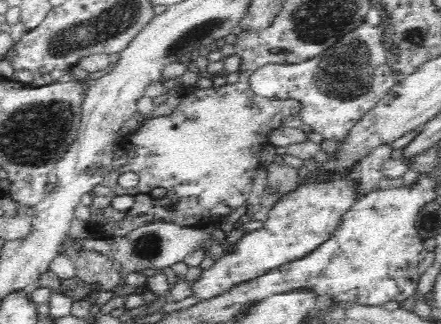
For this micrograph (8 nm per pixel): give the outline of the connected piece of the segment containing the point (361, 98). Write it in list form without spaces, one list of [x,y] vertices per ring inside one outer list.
[[[366,21],[353,29],[324,53],[297,64],[267,64],[259,67],[250,77],[251,90],[257,97],[269,100],[297,100],[301,103],[298,118],[303,125],[309,125],[315,133],[329,141],[341,141],[357,121],[368,113],[398,83],[398,76],[389,69],[386,50],[381,44],[378,29]]]

